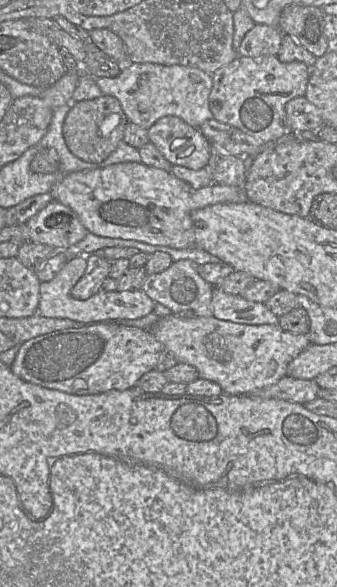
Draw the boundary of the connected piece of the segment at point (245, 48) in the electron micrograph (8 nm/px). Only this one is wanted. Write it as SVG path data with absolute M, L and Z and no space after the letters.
M256 24L242 40L237 50L238 56L277 56L281 49L283 36L279 27Z

